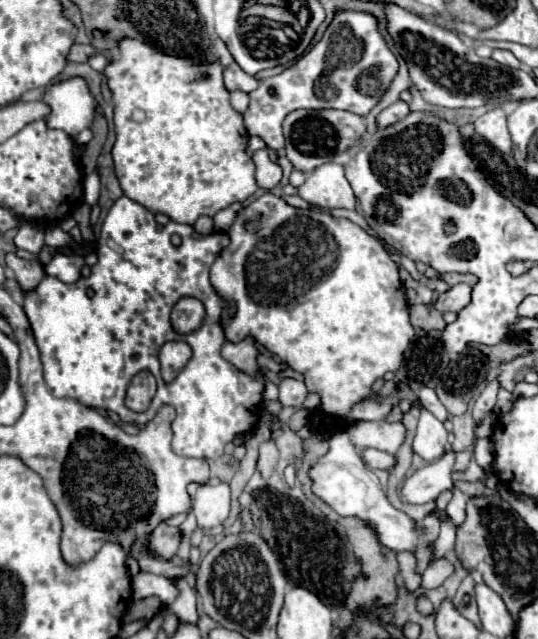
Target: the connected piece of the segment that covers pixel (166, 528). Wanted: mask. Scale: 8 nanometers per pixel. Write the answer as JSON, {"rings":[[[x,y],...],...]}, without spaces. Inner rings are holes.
{"rings":[[[161,524],[155,528],[155,532],[149,538],[149,548],[159,558],[173,558],[177,548],[181,544],[181,530],[177,526]]]}

